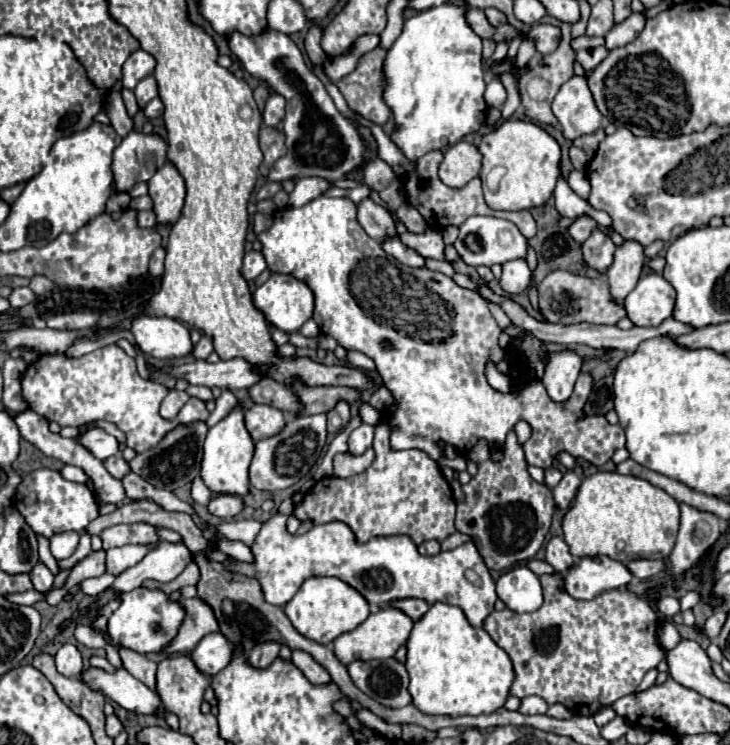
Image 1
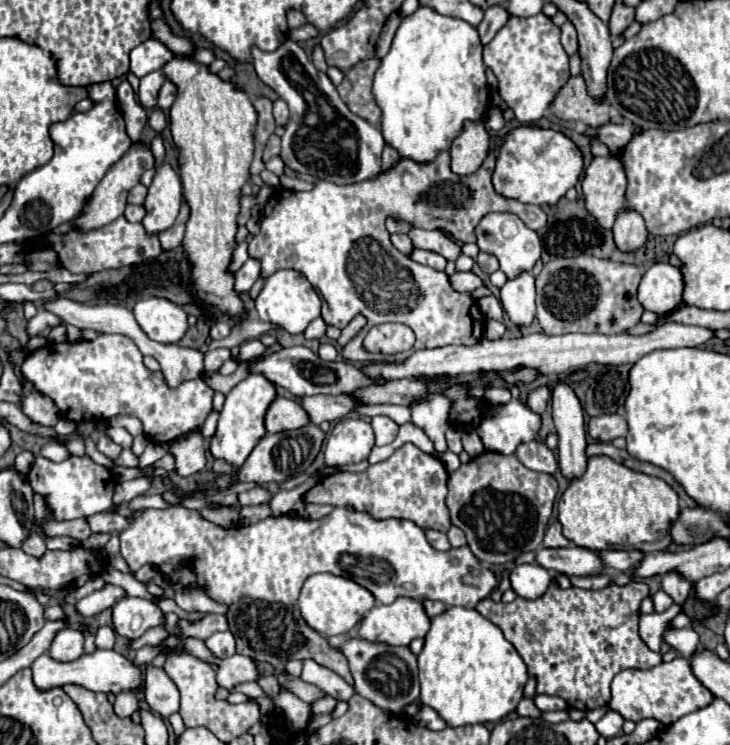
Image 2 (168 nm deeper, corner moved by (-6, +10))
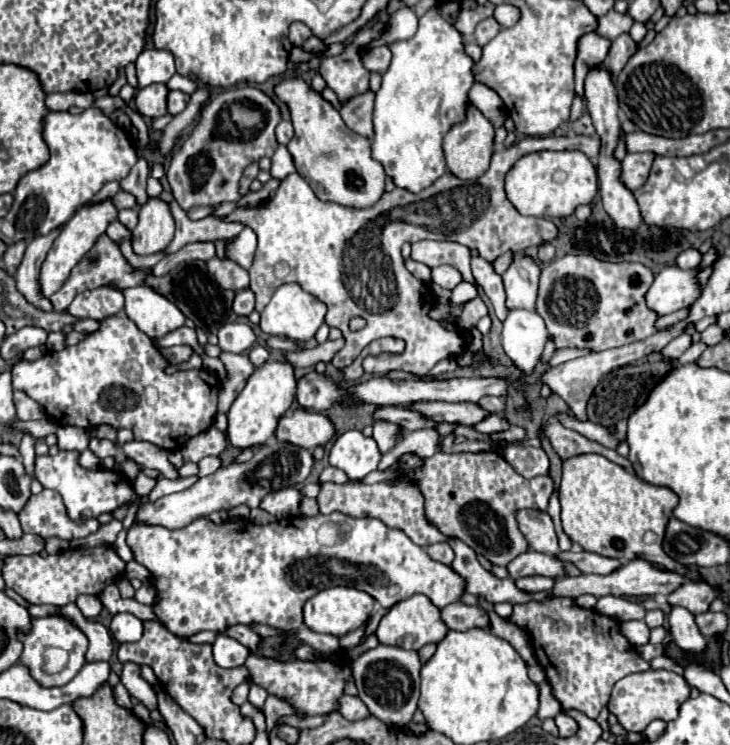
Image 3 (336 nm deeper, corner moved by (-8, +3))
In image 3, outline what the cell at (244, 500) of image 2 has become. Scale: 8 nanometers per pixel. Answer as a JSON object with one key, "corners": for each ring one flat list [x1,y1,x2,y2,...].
{"corners":[[287,487,285,491,273,491,273,495,267,495,261,501,261,509,269,511,273,517,293,517,299,513,299,503,303,499,303,493,295,487]]}

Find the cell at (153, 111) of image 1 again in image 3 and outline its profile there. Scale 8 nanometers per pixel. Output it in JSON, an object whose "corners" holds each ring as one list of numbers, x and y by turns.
{"corners":[[171,91,171,93,169,93,169,99,167,99,167,103,169,103,169,113,171,113,171,115,181,113,181,111,185,109,187,101,189,101,189,95,187,95,187,93]]}

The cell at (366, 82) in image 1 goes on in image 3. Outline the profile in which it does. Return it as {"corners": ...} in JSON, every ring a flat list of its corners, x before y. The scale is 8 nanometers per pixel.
{"corners":[[369,91,365,95,357,95,357,99,351,99,349,103,345,103,345,107,339,107,339,113,345,125,367,139,373,137,373,123,371,123,373,97,375,93]]}

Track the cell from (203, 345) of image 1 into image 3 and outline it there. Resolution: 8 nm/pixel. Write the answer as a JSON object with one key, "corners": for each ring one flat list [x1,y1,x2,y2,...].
{"corners":[[227,323,219,329,219,347,229,353,245,353,255,343,255,333,245,323]]}

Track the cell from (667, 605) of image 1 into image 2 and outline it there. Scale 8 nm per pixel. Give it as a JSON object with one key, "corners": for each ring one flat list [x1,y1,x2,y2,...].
{"corners":[[659,590,659,592,653,596,653,602,655,602,655,612,665,612,665,610,673,604,673,598,671,598,667,592]]}

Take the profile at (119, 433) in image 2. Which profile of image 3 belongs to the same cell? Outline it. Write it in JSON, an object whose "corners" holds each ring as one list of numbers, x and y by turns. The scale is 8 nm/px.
{"corners":[[131,441,123,445,123,451,127,457,131,457,133,461,141,463,143,467,155,469,161,473,161,477,167,479,179,479,179,471,175,469,175,465,169,463,167,459,167,451,153,445,153,443,141,443,141,441]]}

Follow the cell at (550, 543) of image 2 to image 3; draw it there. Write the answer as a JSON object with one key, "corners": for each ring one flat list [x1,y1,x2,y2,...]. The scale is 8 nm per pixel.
{"corners":[[521,509,521,511,515,511,515,519,519,525,519,531,523,533,523,537,527,539,527,543,533,551,557,555,557,551,559,551,557,535,555,535,551,517,545,511]]}

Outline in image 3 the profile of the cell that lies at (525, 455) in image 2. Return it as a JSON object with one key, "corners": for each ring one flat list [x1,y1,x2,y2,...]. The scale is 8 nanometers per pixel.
{"corners":[[509,445,505,447,503,457,519,475,527,479,549,473,549,457,543,449,535,449,531,445]]}

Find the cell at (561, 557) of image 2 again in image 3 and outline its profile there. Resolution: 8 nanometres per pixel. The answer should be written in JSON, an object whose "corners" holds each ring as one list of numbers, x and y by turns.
{"corners":[[527,551,521,553,513,563,507,565,509,577,511,579,521,579,527,575,545,575,545,577,563,577,563,563,551,555,537,553,537,551]]}

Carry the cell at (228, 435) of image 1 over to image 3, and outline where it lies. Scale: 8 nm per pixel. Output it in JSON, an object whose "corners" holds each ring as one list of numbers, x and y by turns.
{"corners":[[269,359,261,367,255,369,255,373,249,377,245,389,239,393,239,397,233,401,227,419,229,419,229,433,227,439,233,447,261,447,269,437,275,435,279,419,285,415,285,411,291,407,295,399,295,373,293,365,285,359]]}

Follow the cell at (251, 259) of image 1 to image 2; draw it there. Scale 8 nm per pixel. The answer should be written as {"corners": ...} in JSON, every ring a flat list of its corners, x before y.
{"corners":[[249,258,239,270,237,270,237,276,235,276,235,290,237,292,247,292,251,286,253,286,253,282,259,278,259,274,261,274,261,264,259,264,259,260,257,258]]}

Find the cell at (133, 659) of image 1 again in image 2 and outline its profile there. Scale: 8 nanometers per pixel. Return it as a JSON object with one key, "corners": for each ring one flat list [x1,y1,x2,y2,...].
{"corners":[[147,664,145,678,145,702,153,712,167,718,179,710,179,690,163,668]]}

